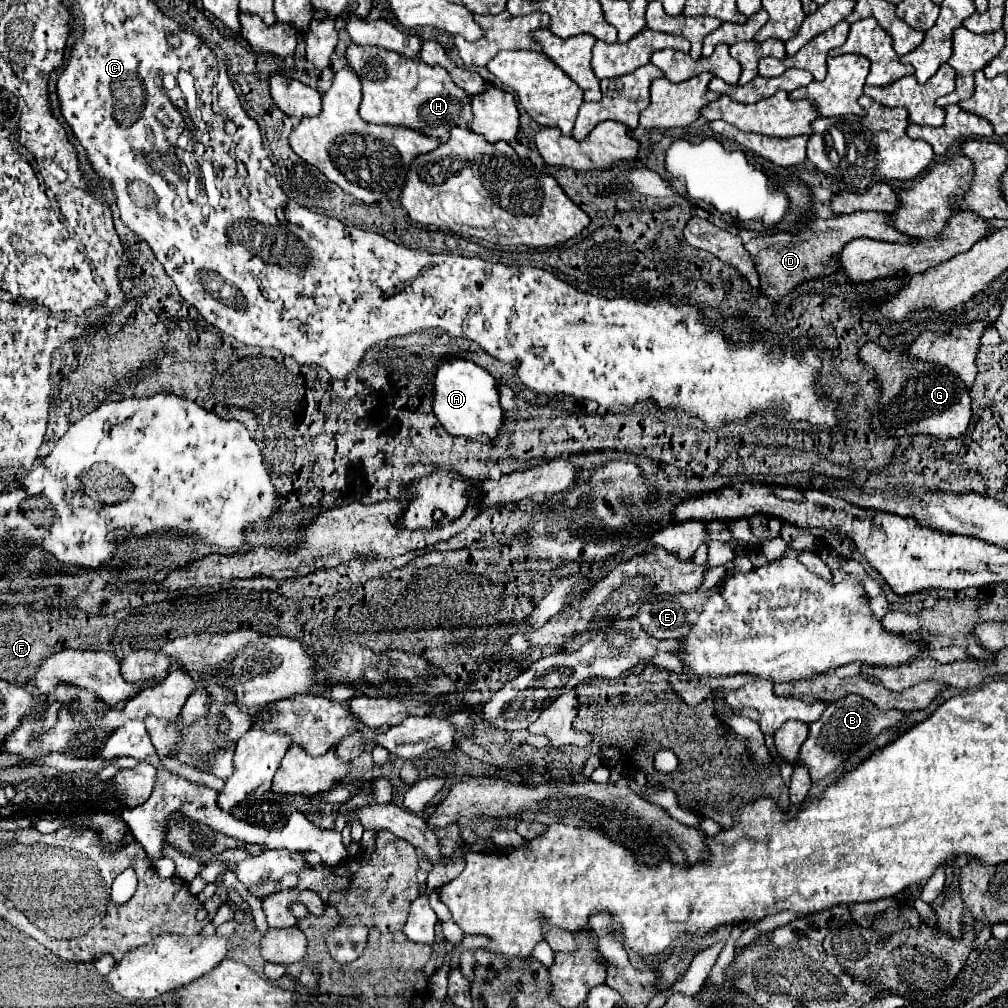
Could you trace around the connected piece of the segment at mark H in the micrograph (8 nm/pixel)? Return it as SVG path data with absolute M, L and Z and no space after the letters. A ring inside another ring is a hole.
M351 45L347 49L347 59L355 75L363 85L363 101L359 107L359 115L367 123L375 125L397 125L415 131L423 131L423 135L433 137L439 145L447 143L451 127L467 127L473 119L471 99L459 89L449 73L435 65L427 65L423 61L403 59L395 51L387 51L383 47L359 47Z

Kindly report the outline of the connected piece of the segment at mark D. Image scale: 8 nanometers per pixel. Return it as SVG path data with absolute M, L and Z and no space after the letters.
M857 211L851 215L837 215L833 219L815 219L807 231L801 231L795 235L793 233L755 235L753 239L745 243L745 249L751 253L755 269L759 273L761 295L767 295L773 301L779 301L803 281L813 281L813 279L835 273L835 267L837 267L835 257L841 253L841 249L849 241L859 239L859 237L869 237L877 241L893 241L893 243L907 243L909 239L909 235L903 235L901 231L895 231L895 227L891 227L889 213Z

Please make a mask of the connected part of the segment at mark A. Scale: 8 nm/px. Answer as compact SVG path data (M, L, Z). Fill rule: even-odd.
M441 359L439 361L437 371L433 375L433 413L439 419L439 423L447 429L447 433L457 435L457 437L471 437L481 443L491 443L503 423L503 409L499 405L495 379L485 369L481 369L479 365L467 359Z

